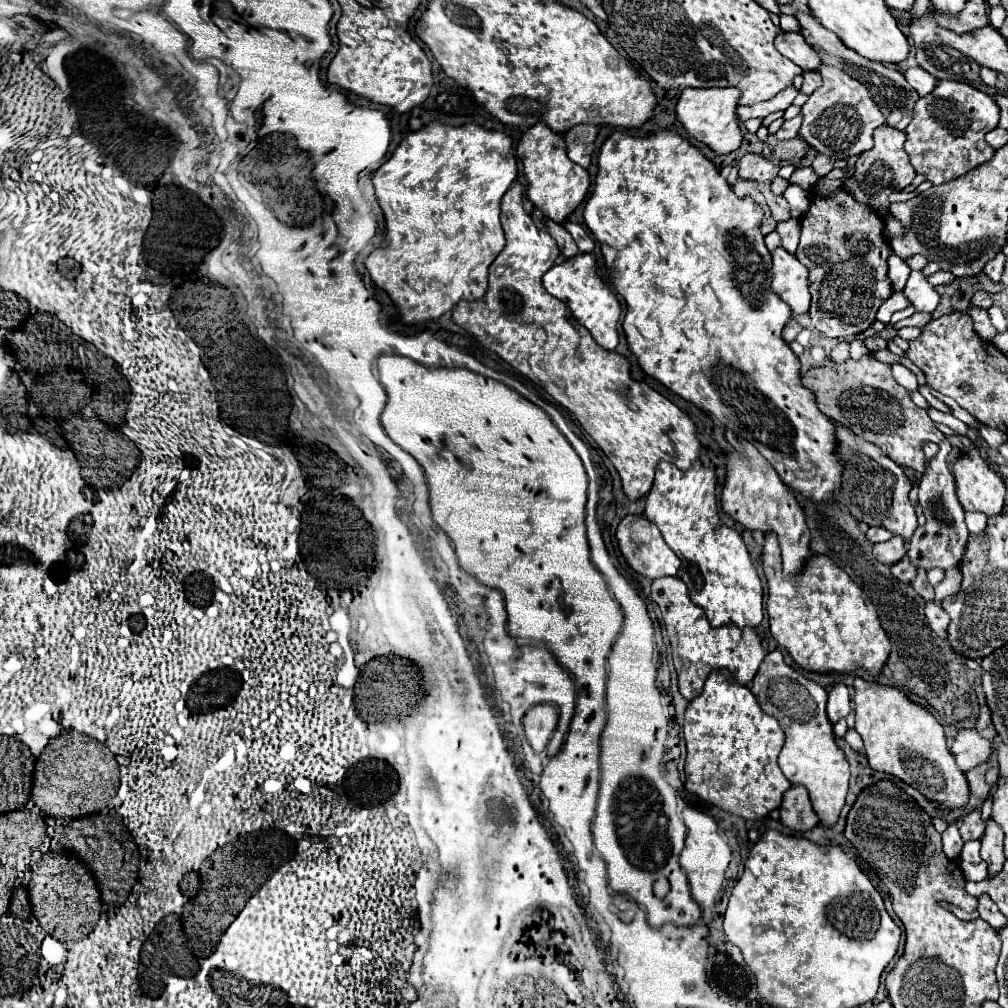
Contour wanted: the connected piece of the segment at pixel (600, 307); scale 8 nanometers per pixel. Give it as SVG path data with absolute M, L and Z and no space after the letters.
M578 254L562 264L552 266L546 274L544 274L544 288L548 290L548 294L552 294L554 298L558 298L560 302L564 302L568 306L568 310L572 312L572 316L588 328L588 332L592 334L592 338L608 352L612 352L618 344L618 318L620 318L620 302L616 298L616 294L608 288L608 284L602 282L602 278L598 276L596 270L596 260L594 254Z

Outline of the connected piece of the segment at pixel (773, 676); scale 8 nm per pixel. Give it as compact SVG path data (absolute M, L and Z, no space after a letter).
M780 650L766 654L750 688L758 698L760 708L774 716L782 724L782 730L786 734L784 748L778 756L780 770L792 784L806 786L812 806L824 826L836 824L848 792L850 766L844 752L836 746L832 724L826 716L826 690L800 672L792 670L784 662Z

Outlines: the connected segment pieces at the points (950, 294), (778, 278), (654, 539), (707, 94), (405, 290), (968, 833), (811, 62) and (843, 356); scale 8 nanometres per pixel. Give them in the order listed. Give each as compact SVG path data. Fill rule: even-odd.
M980 272L974 278L956 278L948 286L936 286L936 292L940 294L940 304L932 312L932 318L940 318L940 316L950 314L950 312L966 312L968 304L970 304L970 298L976 292L984 290L984 292L996 294L1002 288L1004 288L1002 284L996 284L996 282L988 280L988 276L984 272Z
M784 248L772 252L772 292L792 308L794 316L804 314L810 308L808 270Z
M626 516L622 518L622 522L618 524L616 530L616 538L620 544L620 550L626 558L626 562L642 576L648 578L660 578L660 576L676 576L678 568L680 568L680 558L670 550L670 546L664 542L660 530L656 528L656 524L648 522L644 516Z
M686 88L676 104L676 118L682 122L684 130L694 140L706 144L718 156L724 156L738 150L742 144L742 134L736 116L738 98L740 90L736 88Z
M426 124L410 132L374 176L378 204L386 218L388 236L366 260L374 284L388 292L406 324L440 318L458 300L480 300L488 288L488 266L504 250L506 240L500 226L500 198L518 174L512 140L504 132L484 130L478 124L446 126Z
M974 810L968 816L964 816L958 828L960 828L962 840L980 840L984 834L984 822L980 818L980 810Z
M784 32L784 34L780 34L776 38L776 50L780 54L784 54L786 58L790 58L796 66L800 66L806 72L818 70L820 64L822 64L820 58L818 58L818 54L804 40L804 36L796 34L796 32Z
M840 342L832 348L832 352L828 354L832 362L844 362L850 358L850 352L848 352L848 342Z

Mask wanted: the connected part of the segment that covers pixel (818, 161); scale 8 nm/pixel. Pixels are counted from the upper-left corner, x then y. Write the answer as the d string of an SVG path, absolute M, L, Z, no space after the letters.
M818 154L818 156L814 158L814 162L812 162L812 170L816 172L818 178L824 178L832 168L834 168L834 166L832 166L832 160L826 158L824 154Z

